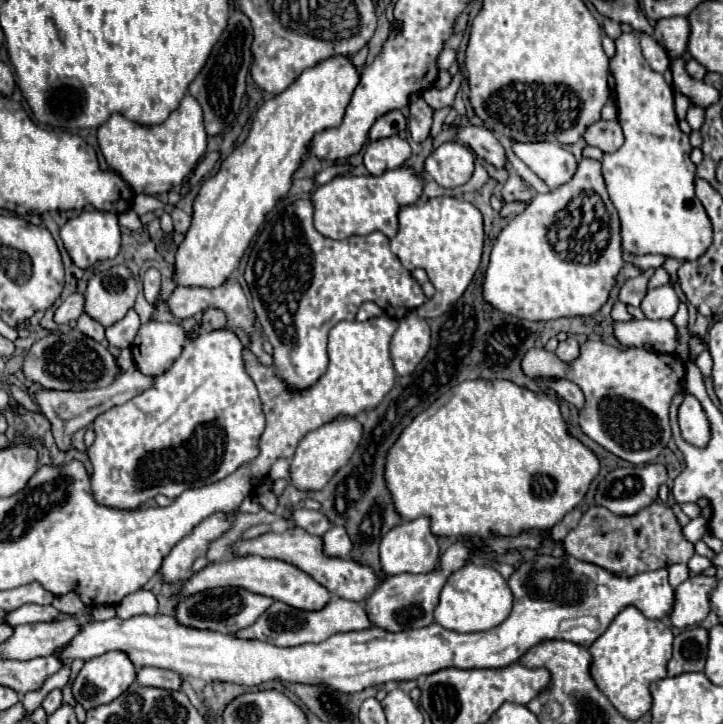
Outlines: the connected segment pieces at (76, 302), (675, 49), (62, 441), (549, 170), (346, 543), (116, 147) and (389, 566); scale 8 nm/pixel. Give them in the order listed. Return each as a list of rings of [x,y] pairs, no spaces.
[[[75,292],[71,296],[67,296],[63,300],[63,304],[57,308],[55,312],[55,322],[57,324],[67,324],[69,320],[75,320],[81,316],[81,312],[85,310],[85,296]]]
[[[673,16],[673,18],[663,18],[653,26],[653,40],[657,40],[669,60],[673,62],[675,58],[681,58],[687,50],[687,40],[689,40],[689,20],[685,16]]]
[[[131,366],[111,386],[95,388],[95,390],[85,390],[85,392],[49,392],[49,390],[41,390],[39,396],[37,396],[37,400],[39,400],[43,416],[51,422],[51,430],[53,430],[57,446],[67,452],[67,448],[71,446],[73,432],[77,432],[79,428],[89,426],[99,414],[107,412],[109,408],[113,408],[117,404],[123,404],[125,400],[137,396],[137,392],[143,392],[145,388],[149,388],[151,382],[153,382],[151,376],[145,376],[135,366]]]
[[[511,140],[511,148],[519,160],[523,160],[549,188],[557,188],[571,180],[577,170],[575,156],[557,142],[517,142]]]
[[[333,526],[323,534],[323,552],[331,558],[347,558],[353,544],[341,526]]]
[[[187,94],[181,100],[181,106],[175,112],[171,112],[171,116],[163,124],[157,124],[157,126],[141,126],[137,122],[127,120],[121,114],[113,114],[105,124],[101,124],[97,128],[97,142],[99,142],[101,154],[107,160],[107,164],[131,186],[131,190],[135,194],[169,192],[173,186],[181,186],[189,178],[189,174],[193,172],[193,168],[205,154],[207,134],[203,128],[203,110],[201,110],[199,102]]]
[[[417,518],[411,522],[401,522],[397,528],[385,534],[381,540],[381,572],[389,578],[395,574],[427,574],[433,572],[439,560],[439,546],[437,538],[429,530],[429,518]]]

